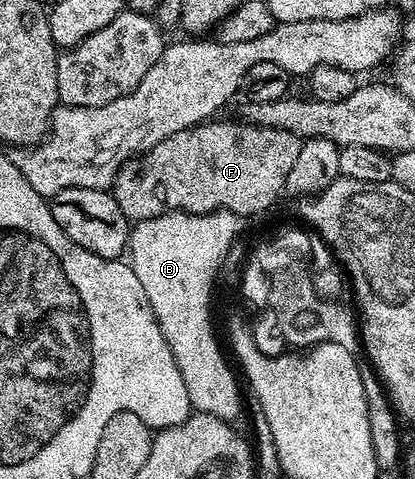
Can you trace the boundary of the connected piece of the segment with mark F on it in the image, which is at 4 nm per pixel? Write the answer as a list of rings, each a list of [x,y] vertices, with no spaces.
[[[209,120],[200,126],[192,126],[186,130],[175,132],[155,148],[151,148],[146,154],[140,155],[139,160],[130,160],[121,167],[117,177],[113,179],[111,193],[113,199],[119,204],[119,209],[123,211],[123,216],[127,216],[130,223],[136,224],[143,220],[151,220],[155,216],[168,214],[170,210],[182,210],[184,214],[210,214],[213,210],[229,210],[232,214],[248,216],[248,214],[261,214],[264,210],[269,210],[277,202],[277,197],[285,194],[285,185],[287,184],[287,175],[291,173],[291,168],[295,164],[295,159],[299,156],[299,148],[302,139],[296,138],[291,132],[285,132],[283,128],[271,128],[270,126],[257,126],[254,122],[238,120],[238,122],[217,122],[218,120]]]

